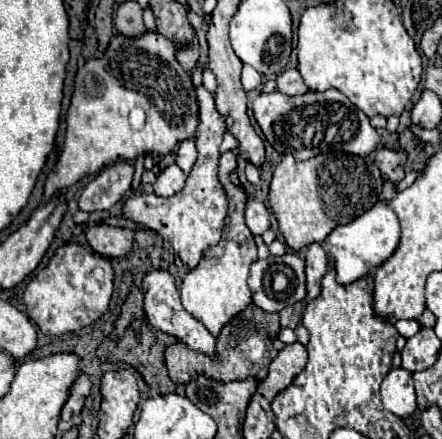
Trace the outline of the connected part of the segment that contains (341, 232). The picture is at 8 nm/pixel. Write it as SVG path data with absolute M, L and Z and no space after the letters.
M377 202L367 212L363 212L359 218L345 226L337 226L329 236L329 260L335 264L337 270L337 282L347 284L363 278L363 274L369 274L379 266L379 262L387 260L395 246L399 244L399 218L391 210L389 204Z

